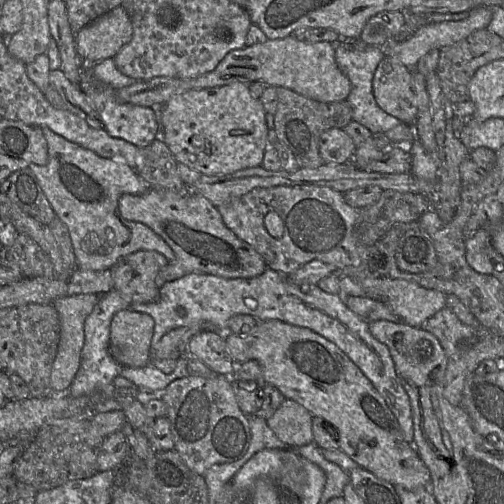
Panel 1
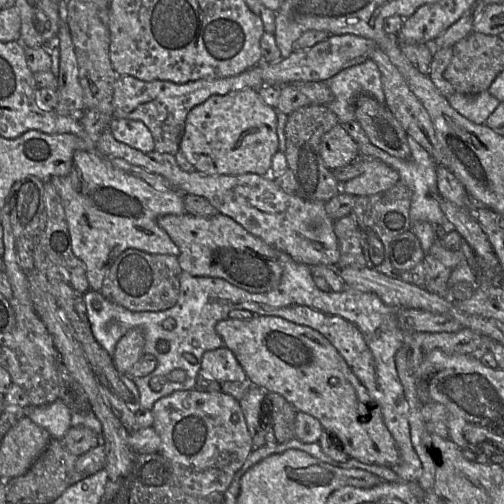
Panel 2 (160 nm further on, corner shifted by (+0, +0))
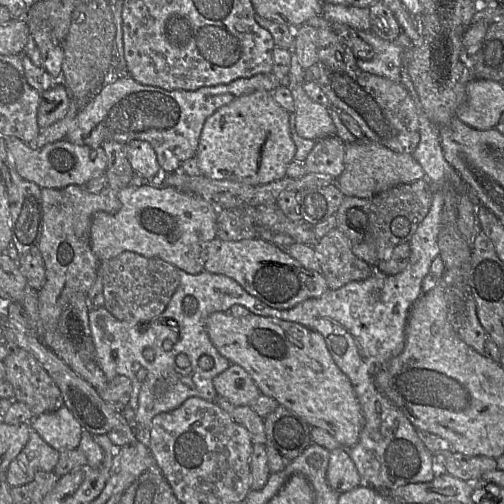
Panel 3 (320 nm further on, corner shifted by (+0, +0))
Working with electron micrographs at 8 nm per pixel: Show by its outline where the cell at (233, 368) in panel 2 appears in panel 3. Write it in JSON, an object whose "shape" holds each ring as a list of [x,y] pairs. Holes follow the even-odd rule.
{"shape":[[[239,365],[230,366],[213,379],[213,386],[219,398],[236,406],[250,406],[260,395],[254,381]]]}

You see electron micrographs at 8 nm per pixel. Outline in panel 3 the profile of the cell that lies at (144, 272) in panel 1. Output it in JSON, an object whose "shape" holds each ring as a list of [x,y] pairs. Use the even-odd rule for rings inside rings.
{"shape":[[[123,252],[100,262],[98,275],[103,284],[103,307],[118,320],[147,325],[163,313],[179,286],[178,270],[162,259],[148,258],[134,252]]]}

